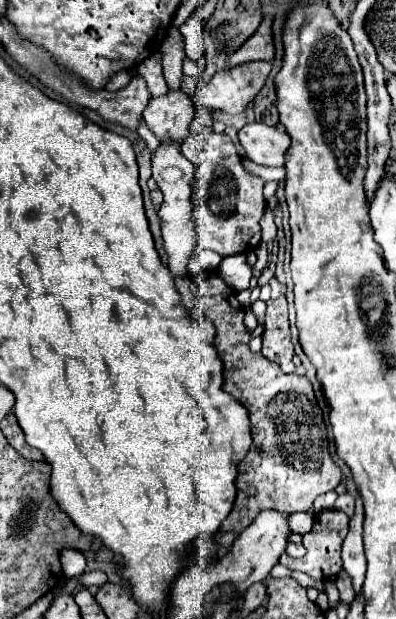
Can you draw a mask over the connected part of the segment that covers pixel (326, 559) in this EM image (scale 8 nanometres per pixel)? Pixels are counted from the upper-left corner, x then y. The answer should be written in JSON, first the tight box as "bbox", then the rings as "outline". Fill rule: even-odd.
{"bbox":[279,510,349,580],"outline":[[[325,510],[325,512],[319,512],[315,516],[315,522],[313,522],[313,530],[307,532],[303,536],[303,546],[307,548],[307,554],[303,558],[289,558],[289,556],[283,556],[279,562],[283,566],[287,566],[289,570],[299,570],[299,572],[305,572],[317,580],[335,580],[337,574],[341,572],[341,544],[343,544],[343,538],[347,534],[347,528],[349,528],[349,516],[345,512],[339,512],[339,510]]]}

